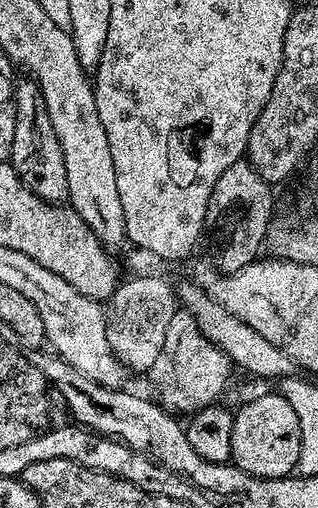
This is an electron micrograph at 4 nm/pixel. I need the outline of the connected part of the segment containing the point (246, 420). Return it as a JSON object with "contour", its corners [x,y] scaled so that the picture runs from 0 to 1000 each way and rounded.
{"contour":[[[881,776],[808,780],[799,787],[777,789],[758,805],[742,805],[726,846],[726,894],[733,896],[730,911],[752,925],[818,945],[884,945],[934,919],[943,868],[940,823],[931,821],[928,807],[915,807],[915,795],[896,787],[893,780]]]}

